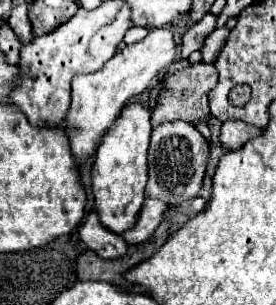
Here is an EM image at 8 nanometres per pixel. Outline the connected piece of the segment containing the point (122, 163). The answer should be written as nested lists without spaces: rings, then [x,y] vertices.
[[[128,103],[116,123],[110,127],[108,135],[96,151],[92,165],[92,191],[96,199],[96,213],[104,227],[114,233],[122,233],[134,225],[138,211],[144,201],[144,185],[148,181],[148,145],[150,145],[152,121],[150,109],[142,103]]]

